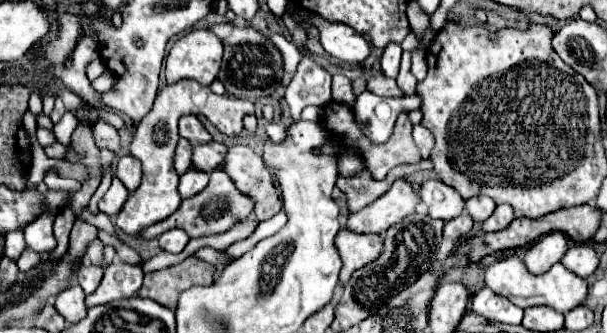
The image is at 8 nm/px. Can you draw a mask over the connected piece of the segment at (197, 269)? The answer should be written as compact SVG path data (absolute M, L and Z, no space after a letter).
M187 257L183 263L167 267L163 271L147 273L143 287L139 289L139 297L153 299L169 309L177 307L179 295L193 285L209 285L213 283L215 265L199 261L195 257Z

